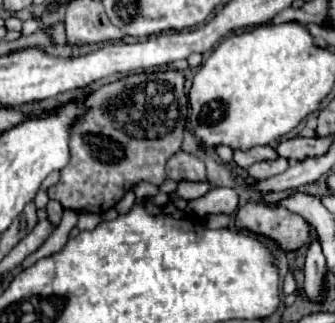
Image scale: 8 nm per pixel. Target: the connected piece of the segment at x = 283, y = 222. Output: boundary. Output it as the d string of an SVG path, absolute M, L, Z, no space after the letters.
M263 202L245 204L237 210L235 226L273 240L283 252L297 252L303 244L319 240L311 234L307 220L287 208L273 208Z

